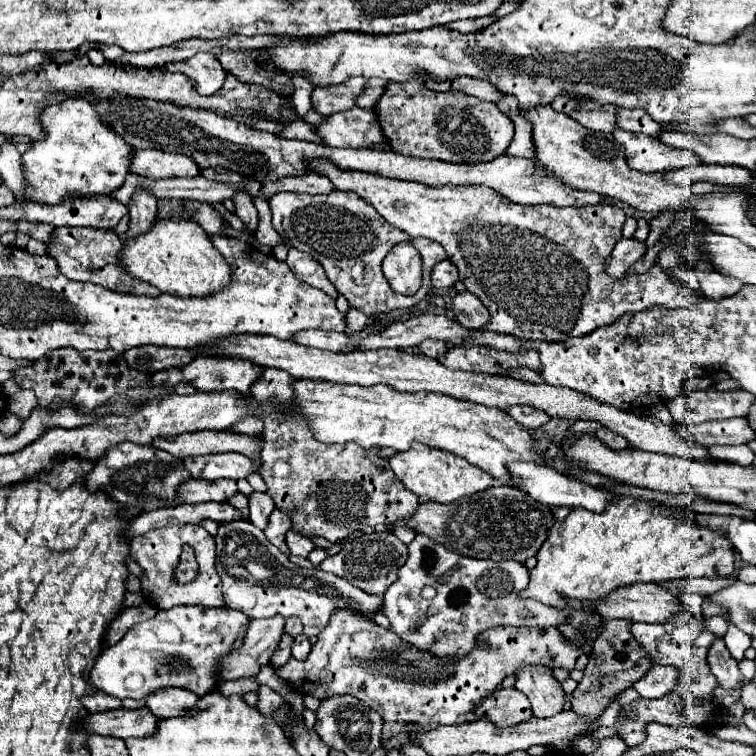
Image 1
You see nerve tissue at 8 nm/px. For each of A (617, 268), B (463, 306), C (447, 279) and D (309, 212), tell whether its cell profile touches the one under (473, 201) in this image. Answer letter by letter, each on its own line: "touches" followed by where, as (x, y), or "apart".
A: touches (607, 259)
B: touches (483, 306)
C: touches (454, 267)
D: touches (392, 224)

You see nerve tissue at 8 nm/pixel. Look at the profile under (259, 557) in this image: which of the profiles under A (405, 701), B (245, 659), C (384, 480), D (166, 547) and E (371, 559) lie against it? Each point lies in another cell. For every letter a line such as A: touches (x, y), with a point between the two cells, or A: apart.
A: touches (346, 609)
B: touches (268, 617)
C: touches (271, 498)
D: touches (217, 572)
E: touches (349, 582)

